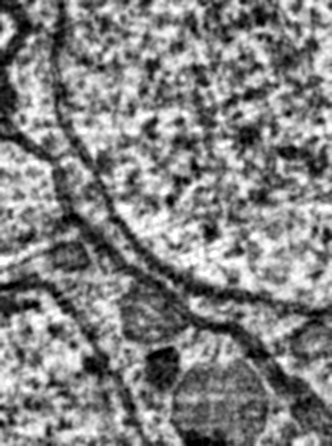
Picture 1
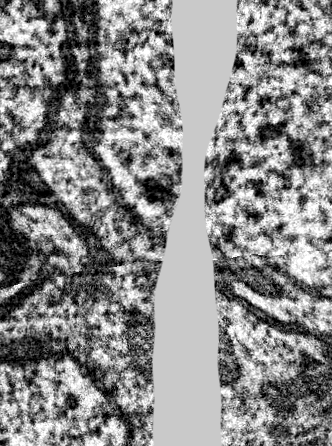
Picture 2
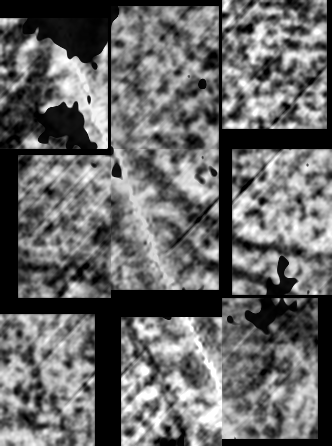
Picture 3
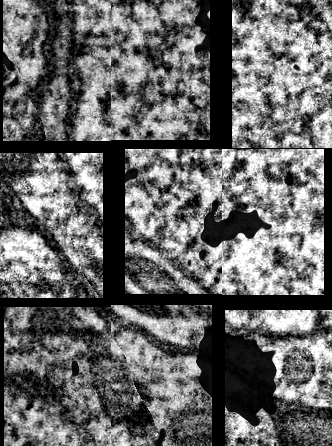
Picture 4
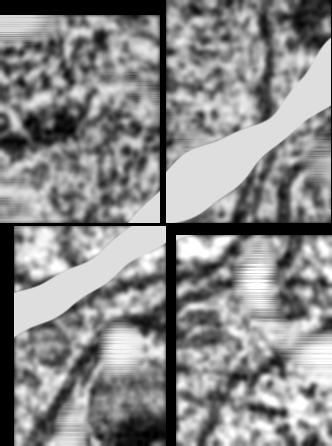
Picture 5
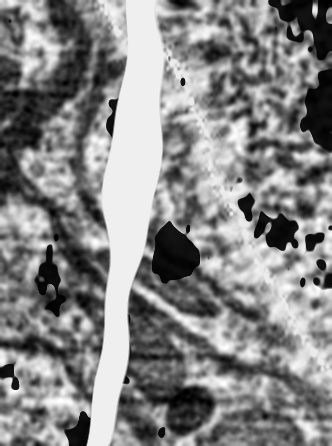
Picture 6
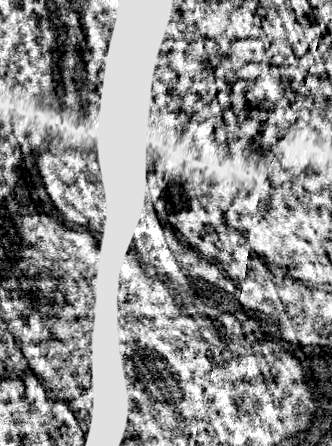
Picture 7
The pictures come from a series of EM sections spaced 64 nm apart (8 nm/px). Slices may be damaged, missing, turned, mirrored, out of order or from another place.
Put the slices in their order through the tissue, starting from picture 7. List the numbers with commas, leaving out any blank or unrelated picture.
7, 2, 4, 6, 3, 1, 5

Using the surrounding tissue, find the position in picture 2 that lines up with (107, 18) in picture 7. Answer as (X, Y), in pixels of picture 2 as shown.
(126, 17)

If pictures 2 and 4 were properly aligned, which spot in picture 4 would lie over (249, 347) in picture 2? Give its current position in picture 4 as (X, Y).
(137, 371)

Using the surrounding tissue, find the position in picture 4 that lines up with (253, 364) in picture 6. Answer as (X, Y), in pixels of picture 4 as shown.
(183, 350)

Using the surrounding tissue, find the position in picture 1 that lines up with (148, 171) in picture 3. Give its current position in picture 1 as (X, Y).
(129, 227)

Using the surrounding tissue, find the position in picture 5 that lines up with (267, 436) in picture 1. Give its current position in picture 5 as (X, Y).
(88, 435)

